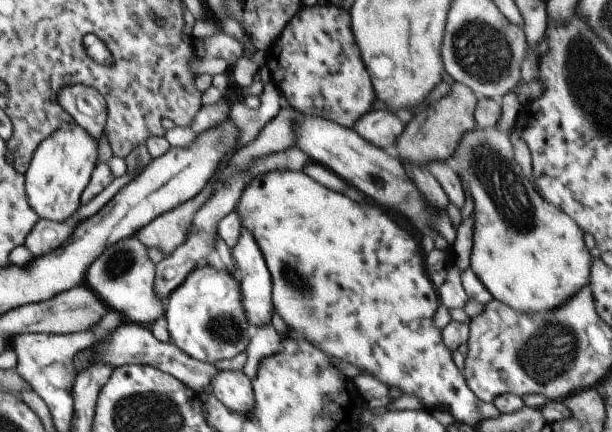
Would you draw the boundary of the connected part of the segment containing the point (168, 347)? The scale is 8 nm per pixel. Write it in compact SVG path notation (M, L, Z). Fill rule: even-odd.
M123 322L113 330L111 338L107 338L103 342L99 341L91 344L84 350L81 350L79 354L75 354L75 358L73 358L75 376L79 376L81 370L85 370L85 368L89 368L91 364L97 364L97 362L109 364L113 368L135 363L154 366L167 374L171 374L171 376L175 376L177 380L180 380L185 386L189 386L191 390L194 390L198 394L205 392L209 388L211 378L217 374L218 370L212 364L191 358L191 356L185 354L175 343L161 342L147 328L129 322Z

